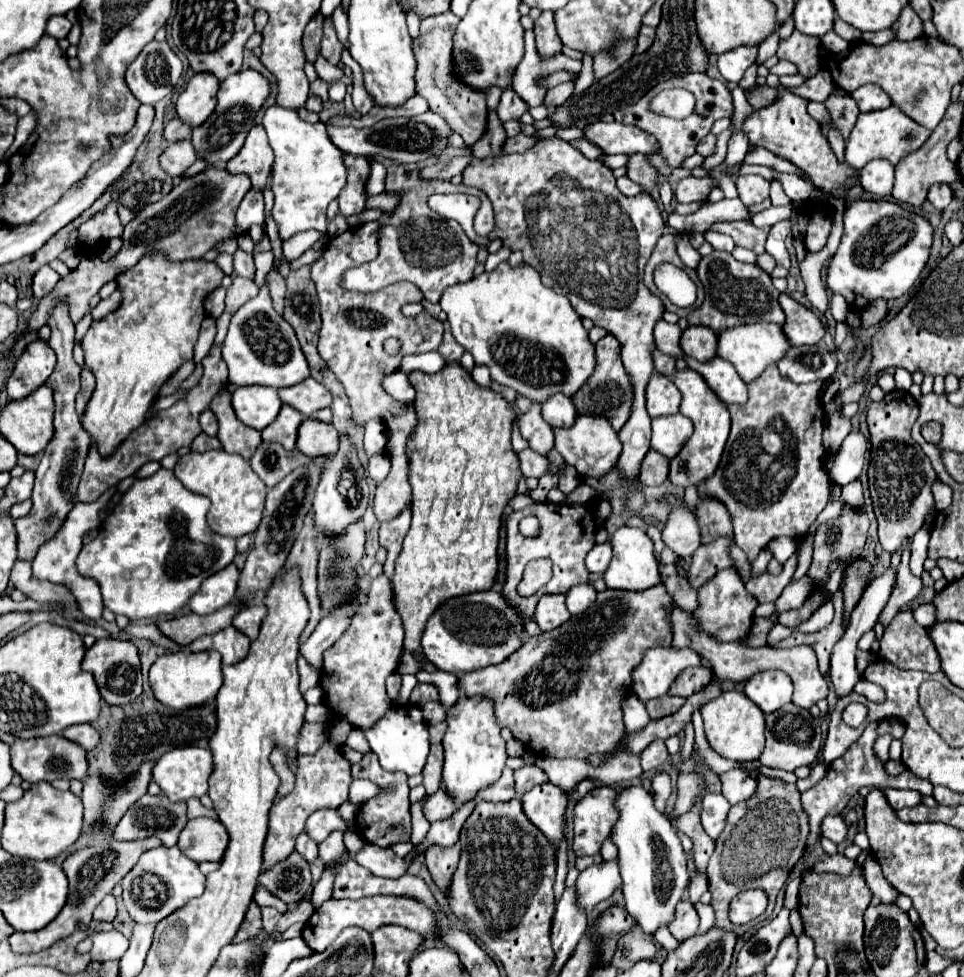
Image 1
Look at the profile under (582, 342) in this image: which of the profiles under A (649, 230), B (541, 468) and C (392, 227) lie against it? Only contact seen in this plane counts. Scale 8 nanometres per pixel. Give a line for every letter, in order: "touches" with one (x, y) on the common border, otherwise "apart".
A: touches (553, 289)
B: apart
C: touches (452, 284)

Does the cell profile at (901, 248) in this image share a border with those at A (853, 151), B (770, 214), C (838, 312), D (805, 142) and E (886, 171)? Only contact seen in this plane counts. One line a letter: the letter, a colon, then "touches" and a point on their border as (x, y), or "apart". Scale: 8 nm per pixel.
A: apart
B: apart
C: touches (842, 298)
D: touches (856, 199)
E: touches (877, 197)

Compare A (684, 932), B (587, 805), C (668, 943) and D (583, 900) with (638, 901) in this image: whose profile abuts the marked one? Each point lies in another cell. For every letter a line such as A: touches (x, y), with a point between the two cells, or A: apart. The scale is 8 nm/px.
A: touches (673, 912)
B: touches (616, 811)
C: touches (659, 926)
D: touches (619, 872)

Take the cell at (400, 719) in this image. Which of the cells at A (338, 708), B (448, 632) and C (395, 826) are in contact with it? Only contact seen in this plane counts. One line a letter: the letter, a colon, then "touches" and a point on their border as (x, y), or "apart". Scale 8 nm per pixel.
A: touches (380, 720)
B: apart
C: touches (392, 771)

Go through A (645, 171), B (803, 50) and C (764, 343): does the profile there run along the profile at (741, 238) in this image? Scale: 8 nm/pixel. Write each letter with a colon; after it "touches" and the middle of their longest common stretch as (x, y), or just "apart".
A: apart
B: apart
C: apart

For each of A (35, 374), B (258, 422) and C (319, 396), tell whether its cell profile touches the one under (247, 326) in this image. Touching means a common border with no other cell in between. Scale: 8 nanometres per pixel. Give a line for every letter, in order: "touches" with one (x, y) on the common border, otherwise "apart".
A: apart
B: touches (255, 384)
C: touches (294, 384)

